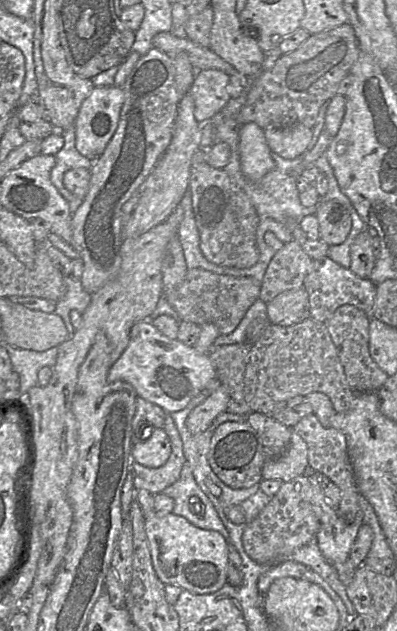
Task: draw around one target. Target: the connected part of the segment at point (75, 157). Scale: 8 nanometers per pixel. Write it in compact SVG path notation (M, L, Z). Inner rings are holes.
M75 124L61 131L61 133L65 142L62 149L55 155L56 163L51 170L50 179L61 195L68 201L70 212L73 215L83 199L65 188L64 175L67 171L74 168L87 168L91 170L94 160L83 156L76 149Z

